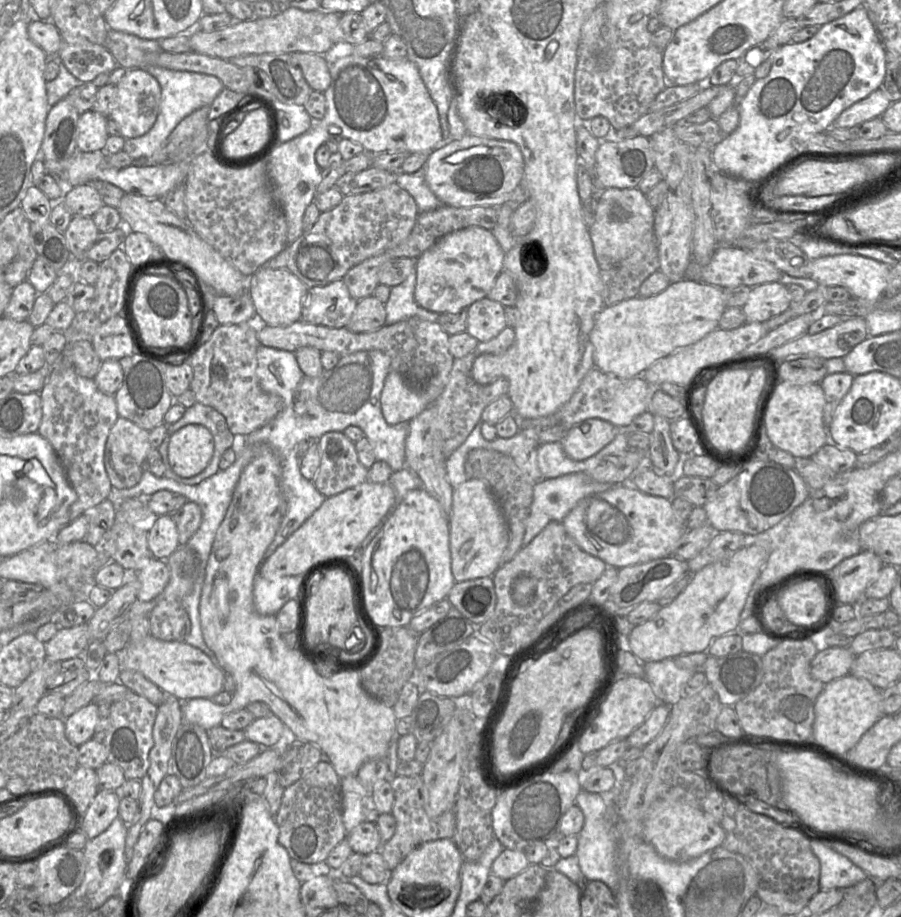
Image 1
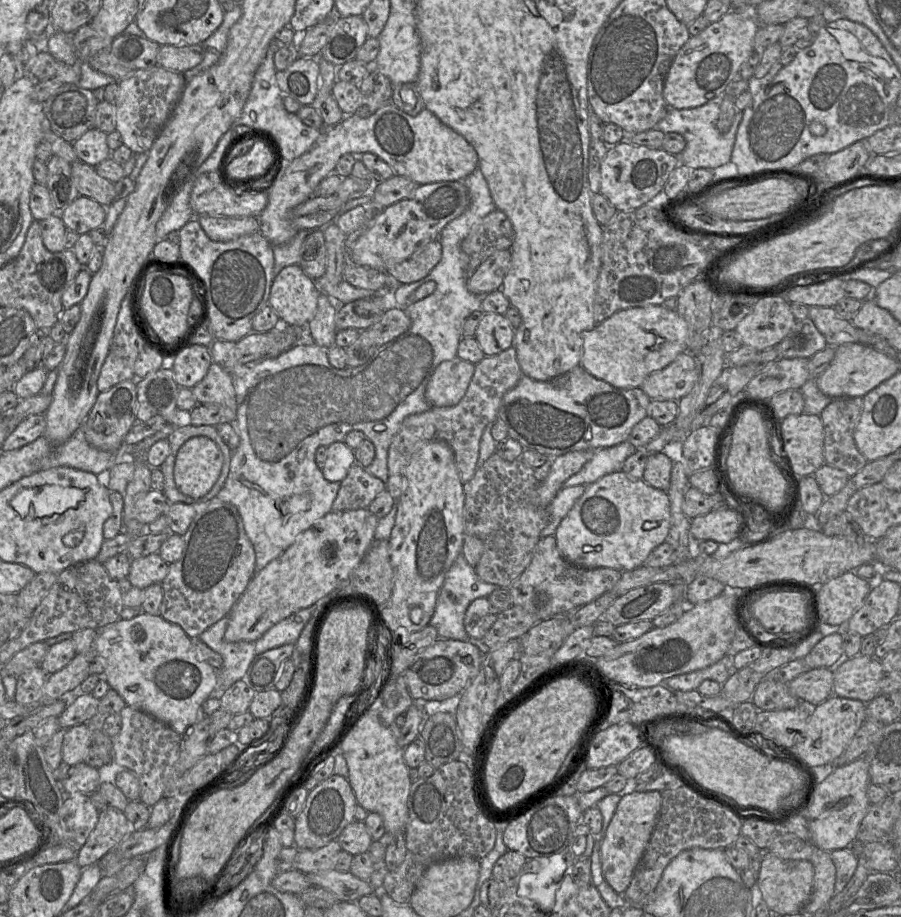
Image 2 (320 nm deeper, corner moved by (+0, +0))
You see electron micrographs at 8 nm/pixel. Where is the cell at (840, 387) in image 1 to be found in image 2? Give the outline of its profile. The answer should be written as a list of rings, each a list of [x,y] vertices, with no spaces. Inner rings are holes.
[[[842,397],[831,401],[822,411],[820,417],[824,427],[825,463],[843,470],[849,477],[854,476],[867,464],[854,440],[854,431],[863,410],[863,397]]]

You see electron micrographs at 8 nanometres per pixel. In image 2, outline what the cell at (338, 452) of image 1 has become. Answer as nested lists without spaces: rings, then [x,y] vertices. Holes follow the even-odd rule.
[[[355,462],[350,467],[345,479],[340,482],[332,511],[344,512],[367,509],[371,502],[384,490],[386,490],[384,482]]]

